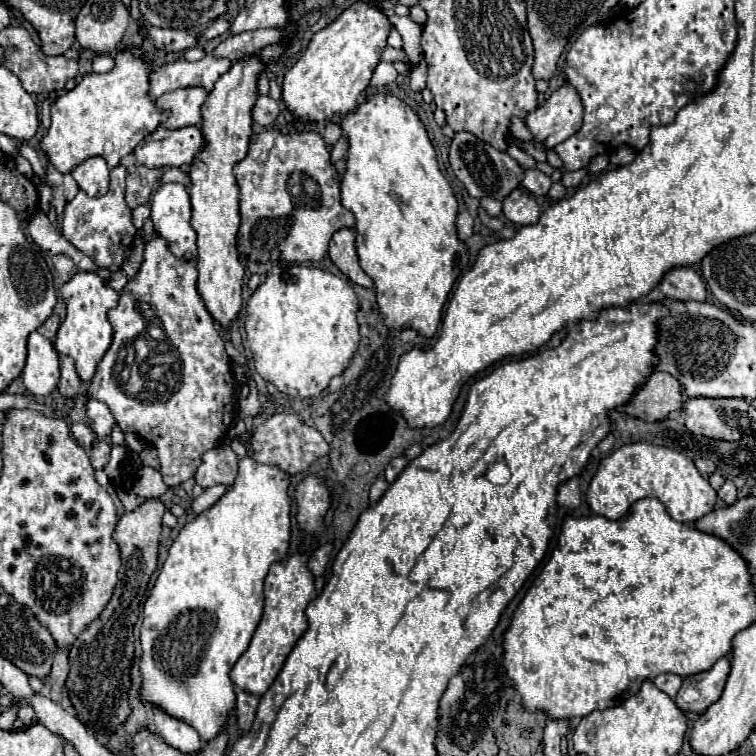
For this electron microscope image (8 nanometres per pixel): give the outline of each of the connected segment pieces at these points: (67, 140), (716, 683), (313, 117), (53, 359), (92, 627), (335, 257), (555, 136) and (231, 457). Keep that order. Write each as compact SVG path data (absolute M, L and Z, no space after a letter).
M125 46L123 50L119 50L115 54L115 66L111 72L85 74L83 80L71 92L65 92L63 96L59 96L51 106L51 128L49 128L47 136L41 140L41 146L47 152L47 158L51 160L51 164L61 174L71 172L77 164L81 164L83 160L87 160L91 156L105 158L109 168L119 166L123 156L131 154L145 136L155 132L169 118L167 116L169 112L159 110L155 100L149 96L149 76L151 76L151 68L147 66L147 60L145 60L145 54L141 52L141 48Z
M721 658L721 660L717 660L717 664L711 670L685 678L685 684L681 688L695 688L699 692L699 698L693 702L683 702L681 694L677 694L675 704L683 712L703 714L711 704L715 704L721 698L727 676L729 676L729 660Z
M355 2L333 24L311 38L303 56L283 78L281 98L293 126L301 122L333 120L333 116L343 116L355 110L357 98L369 86L379 54L387 46L389 26L391 22L381 8L371 8L367 2Z
M33 332L27 340L27 362L23 368L25 388L35 396L49 396L59 384L59 354L51 340Z
M147 500L133 512L121 516L113 534L123 560L119 582L101 616L93 620L69 648L69 676L65 690L71 706L79 712L79 720L99 742L107 742L131 714L129 688L131 664L135 660L133 626L139 618L139 604L147 592L147 584L157 570L157 544L163 512L165 506L159 500Z
M343 228L333 234L329 244L329 258L331 262L355 284L363 288L373 288L373 280L361 270L359 258L355 252L355 232Z
M563 84L539 110L527 114L525 126L545 148L555 148L579 130L581 118L583 106L579 94L575 94L575 88Z
M217 446L203 454L203 462L195 472L195 482L203 488L223 484L231 486L237 474L237 456L229 446Z

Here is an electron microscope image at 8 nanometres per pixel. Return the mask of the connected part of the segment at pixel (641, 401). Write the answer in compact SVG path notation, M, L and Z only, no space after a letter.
M653 372L621 412L647 422L663 422L669 412L681 412L687 396L681 382L667 372Z

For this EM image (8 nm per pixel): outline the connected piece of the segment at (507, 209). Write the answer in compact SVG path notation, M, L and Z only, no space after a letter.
M513 190L503 200L503 214L517 226L529 226L539 220L539 206L535 198L531 198L523 190Z

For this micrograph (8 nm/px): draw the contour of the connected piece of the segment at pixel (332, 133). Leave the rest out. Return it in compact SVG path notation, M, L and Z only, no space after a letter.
M331 122L331 124L327 124L327 128L325 128L325 132L323 132L323 138L325 138L329 144L335 144L341 134L343 134L341 126L339 126L337 122Z

